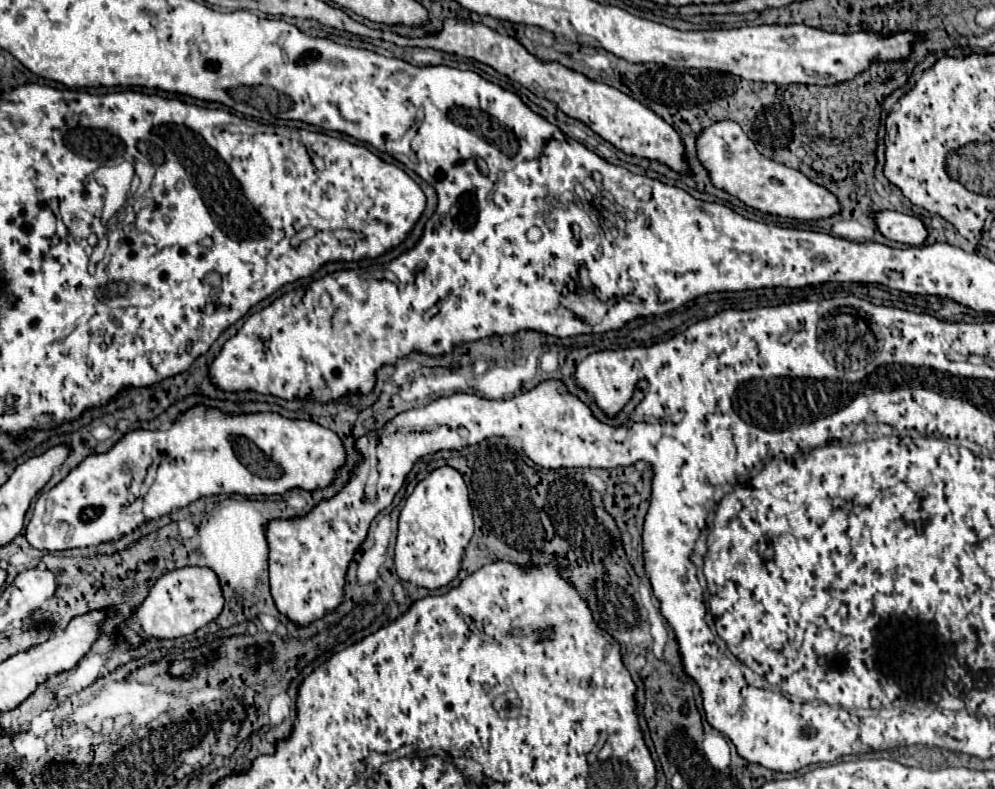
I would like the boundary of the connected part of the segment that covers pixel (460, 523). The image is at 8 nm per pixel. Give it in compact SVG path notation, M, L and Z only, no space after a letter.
M449 465L433 469L417 483L399 515L399 535L395 545L395 569L403 581L417 587L445 587L461 567L463 549L473 537L473 509L461 473Z

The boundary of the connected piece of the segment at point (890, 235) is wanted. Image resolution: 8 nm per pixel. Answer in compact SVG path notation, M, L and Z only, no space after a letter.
M871 211L869 217L875 221L877 231L889 241L905 243L905 245L923 245L927 239L925 225L913 217L897 211Z

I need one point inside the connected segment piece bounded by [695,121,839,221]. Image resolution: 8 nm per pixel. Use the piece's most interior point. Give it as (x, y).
(733, 164)

